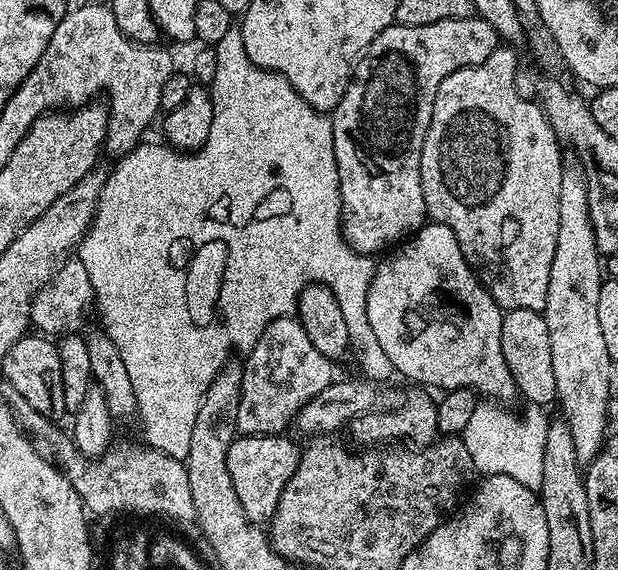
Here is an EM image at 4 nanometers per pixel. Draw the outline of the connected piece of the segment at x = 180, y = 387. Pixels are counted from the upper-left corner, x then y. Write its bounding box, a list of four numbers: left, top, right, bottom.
[77,26,396,461]

